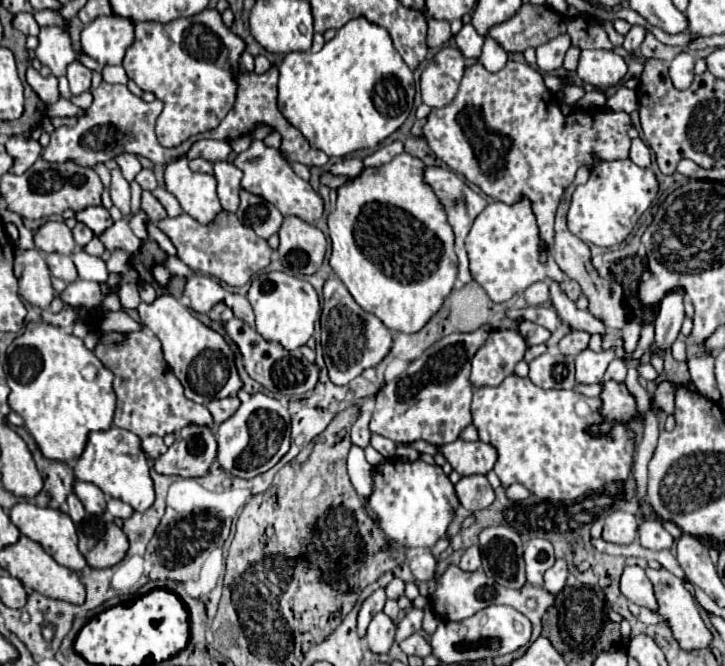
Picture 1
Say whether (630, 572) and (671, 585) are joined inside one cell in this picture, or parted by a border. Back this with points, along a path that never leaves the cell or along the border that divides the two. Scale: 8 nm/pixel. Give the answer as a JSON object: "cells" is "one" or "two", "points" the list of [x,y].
{"cells":"two","points":[[630,603],[635,603],[653,612],[658,612],[659,603],[654,593],[653,583],[646,575],[646,569]]}

